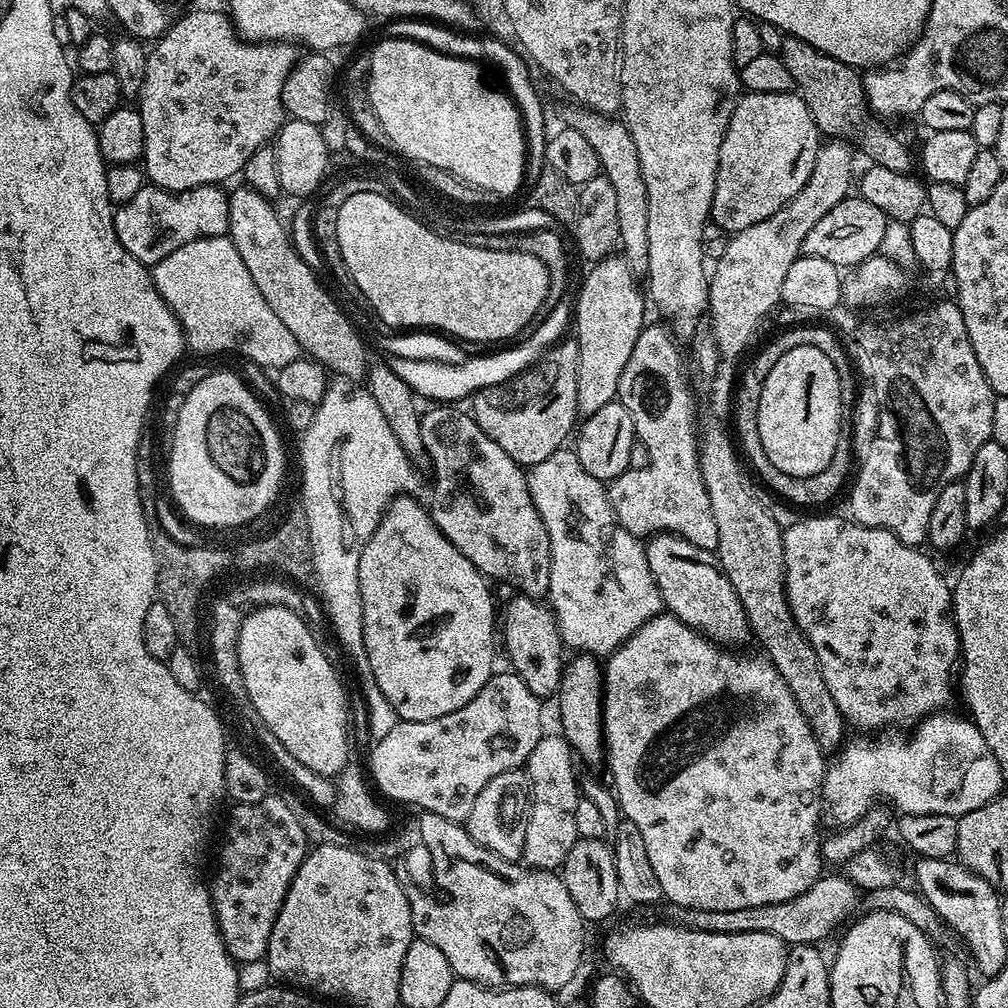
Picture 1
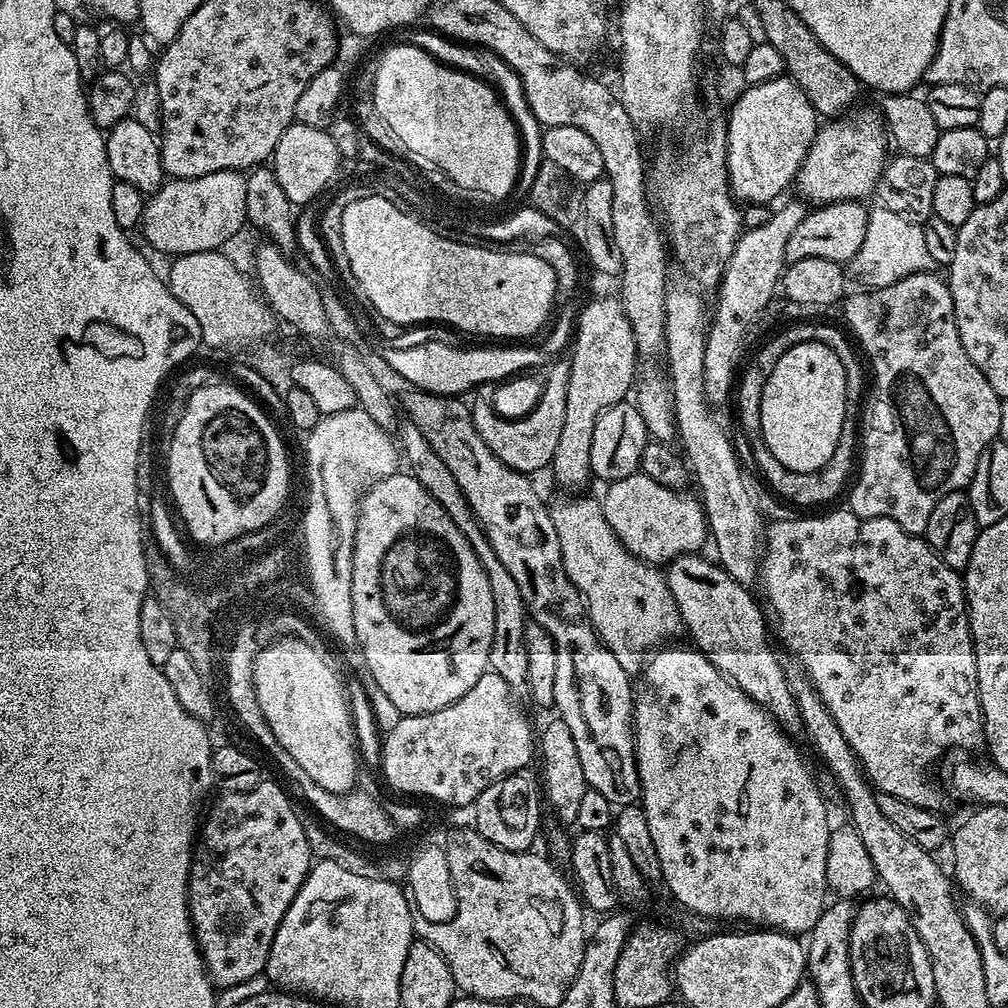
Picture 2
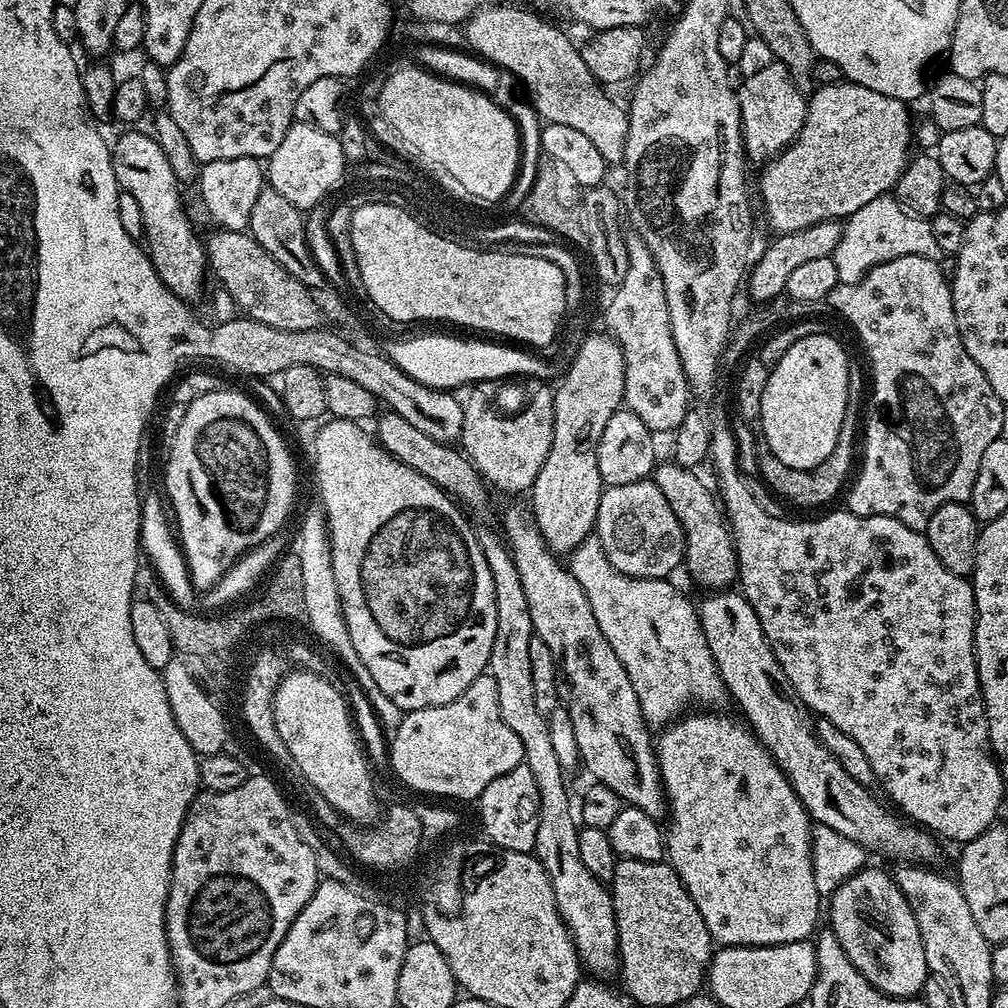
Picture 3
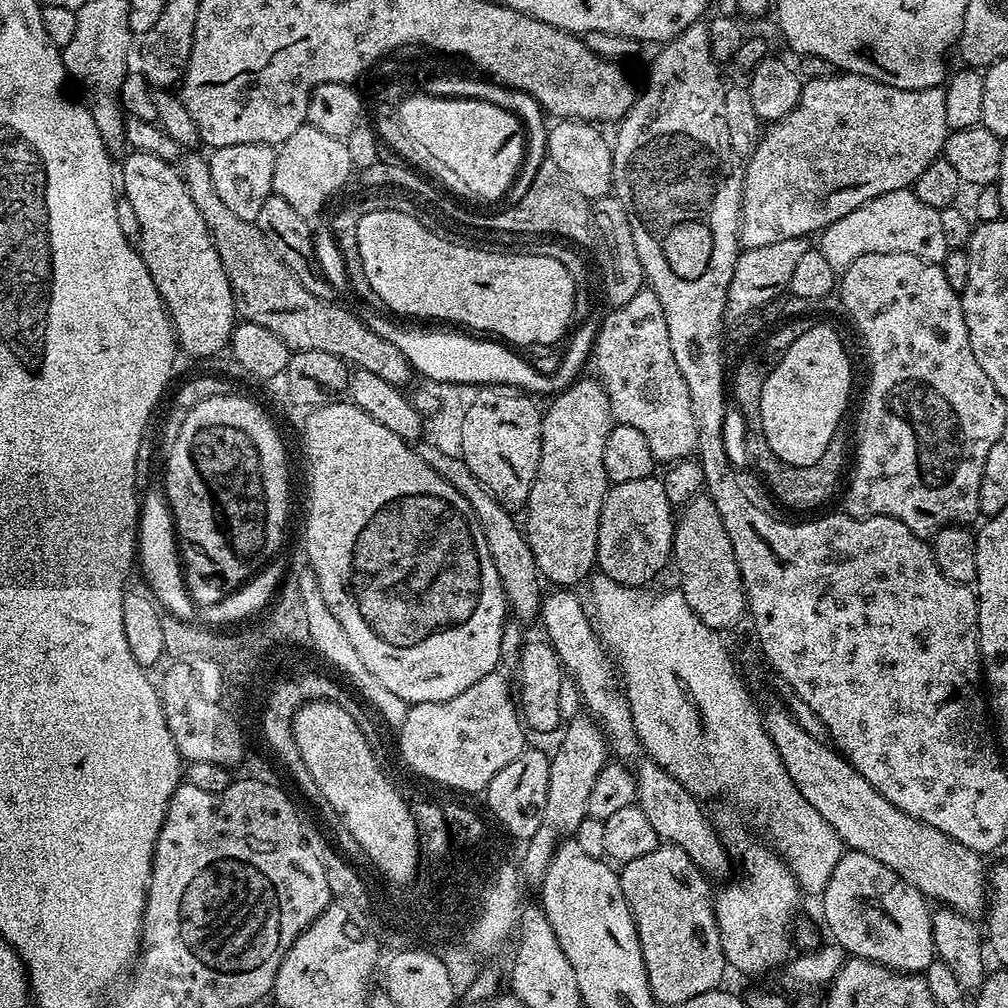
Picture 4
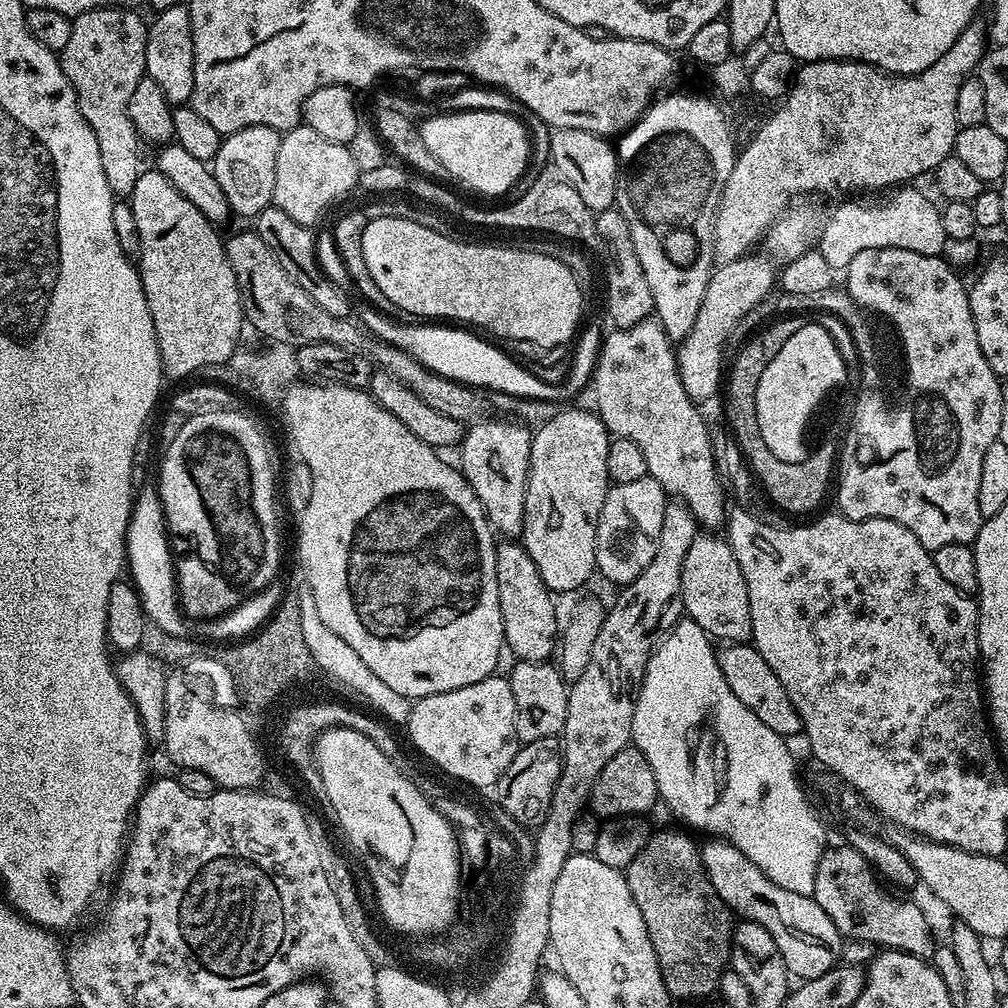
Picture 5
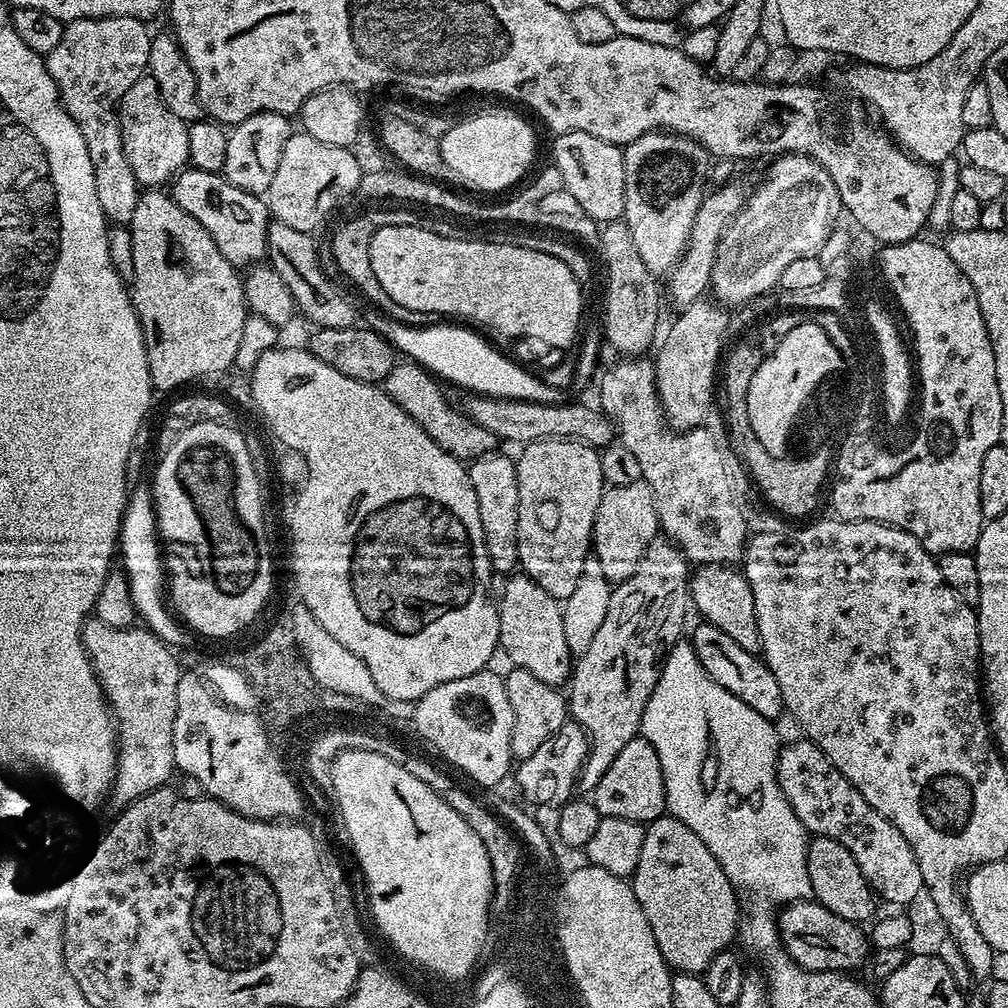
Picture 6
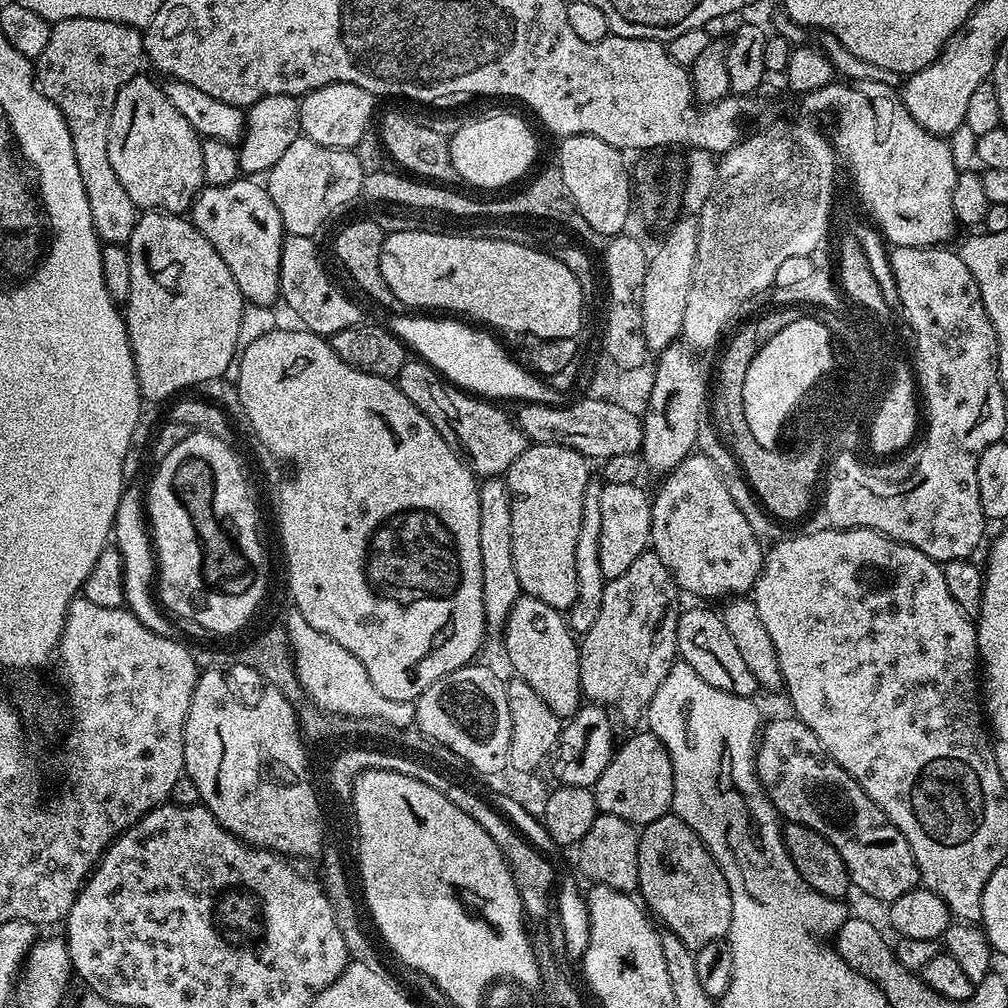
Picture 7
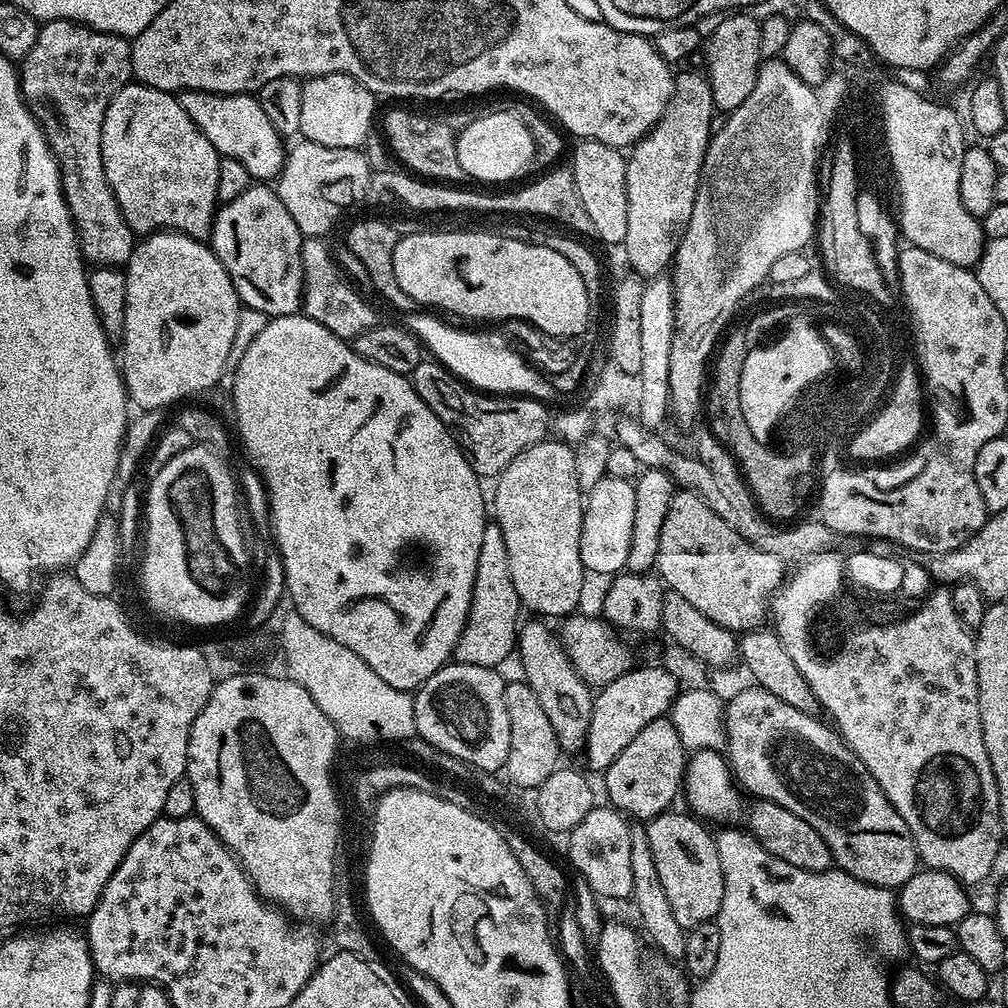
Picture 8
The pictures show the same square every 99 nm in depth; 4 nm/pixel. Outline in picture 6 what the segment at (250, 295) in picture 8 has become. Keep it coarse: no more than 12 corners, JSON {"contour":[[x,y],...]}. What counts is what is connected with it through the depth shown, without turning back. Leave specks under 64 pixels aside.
{"contour":[[188,166],[170,195],[236,269],[265,259],[257,193]]}

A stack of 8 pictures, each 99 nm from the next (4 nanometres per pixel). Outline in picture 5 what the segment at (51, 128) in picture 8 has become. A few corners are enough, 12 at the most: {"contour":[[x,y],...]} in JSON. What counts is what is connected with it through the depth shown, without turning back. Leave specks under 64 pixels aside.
{"contour":[[131,8],[73,16],[58,53],[98,138],[106,186],[131,197],[142,141],[128,113],[148,24]]}

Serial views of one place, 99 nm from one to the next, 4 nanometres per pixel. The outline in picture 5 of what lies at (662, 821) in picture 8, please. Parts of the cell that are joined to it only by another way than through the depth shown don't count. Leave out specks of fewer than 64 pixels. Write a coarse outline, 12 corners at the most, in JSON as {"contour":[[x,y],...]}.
{"contour":[[653,831],[626,875],[669,997],[715,993],[734,916],[697,841]]}

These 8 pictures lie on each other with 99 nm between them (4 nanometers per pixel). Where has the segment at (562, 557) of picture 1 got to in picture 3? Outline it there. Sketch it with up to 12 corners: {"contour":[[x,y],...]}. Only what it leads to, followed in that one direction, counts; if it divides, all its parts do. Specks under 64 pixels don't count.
{"contour":[[570,553],[650,726],[729,699],[697,605]]}

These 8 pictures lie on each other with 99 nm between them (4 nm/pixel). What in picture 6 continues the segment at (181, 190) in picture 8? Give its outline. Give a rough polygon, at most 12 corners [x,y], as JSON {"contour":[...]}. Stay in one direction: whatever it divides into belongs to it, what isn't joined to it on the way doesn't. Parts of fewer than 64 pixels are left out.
{"contour":[[143,75],[122,94],[134,178],[164,186],[189,163],[188,124]]}

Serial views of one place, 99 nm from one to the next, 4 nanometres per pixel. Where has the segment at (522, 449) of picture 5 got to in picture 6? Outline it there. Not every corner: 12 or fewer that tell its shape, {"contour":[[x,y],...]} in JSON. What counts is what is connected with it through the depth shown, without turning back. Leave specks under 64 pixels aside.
{"contour":[[500,450],[467,465],[493,573],[517,571],[518,474]]}

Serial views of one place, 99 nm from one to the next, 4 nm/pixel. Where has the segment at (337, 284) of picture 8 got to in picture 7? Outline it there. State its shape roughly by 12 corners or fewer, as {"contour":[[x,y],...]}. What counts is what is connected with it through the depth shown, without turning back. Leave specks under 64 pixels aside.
{"contour":[[285,235],[280,300],[330,338],[361,323],[359,306],[310,236]]}

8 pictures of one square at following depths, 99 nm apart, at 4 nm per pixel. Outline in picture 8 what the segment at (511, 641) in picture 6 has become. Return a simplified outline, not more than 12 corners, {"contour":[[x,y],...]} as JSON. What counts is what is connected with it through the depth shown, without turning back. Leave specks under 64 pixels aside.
{"contour":[[519,625],[522,679],[561,753],[579,753],[594,692],[559,635]]}

